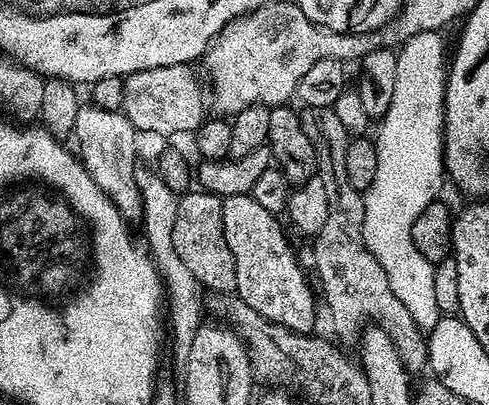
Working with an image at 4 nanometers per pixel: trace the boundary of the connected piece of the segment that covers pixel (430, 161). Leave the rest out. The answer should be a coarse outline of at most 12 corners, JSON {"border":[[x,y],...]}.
{"border":[[400,45],[363,238],[416,329],[441,316],[411,238],[440,196],[448,51]]}

